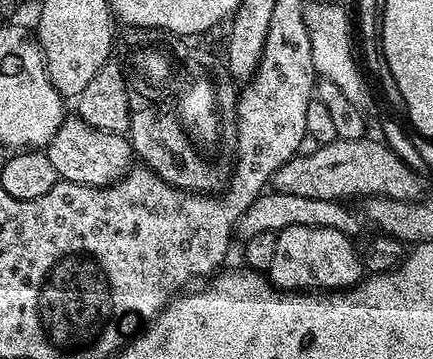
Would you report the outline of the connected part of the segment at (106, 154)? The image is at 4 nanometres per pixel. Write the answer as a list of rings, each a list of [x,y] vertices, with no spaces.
[[[76,116],[64,118],[61,127],[49,141],[47,153],[60,181],[88,186],[109,186],[117,182],[130,170],[135,158],[130,140],[125,134],[91,128],[91,124]]]

